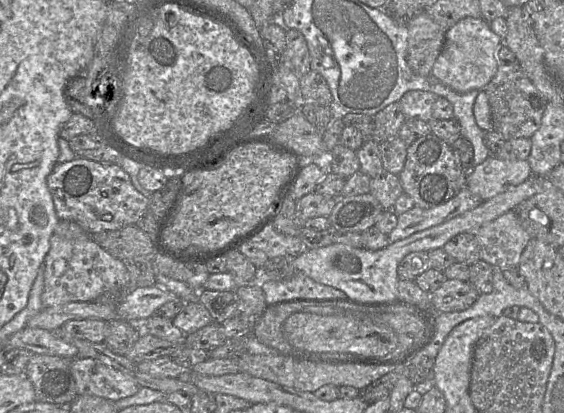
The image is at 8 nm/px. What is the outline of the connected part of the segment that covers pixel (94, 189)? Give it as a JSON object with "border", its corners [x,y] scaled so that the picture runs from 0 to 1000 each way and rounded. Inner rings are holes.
{"border":[[[149,380],[101,395],[83,426],[105,530],[137,540],[158,569],[238,545],[264,506],[264,479],[234,446],[230,426],[206,397],[183,397]]]}

